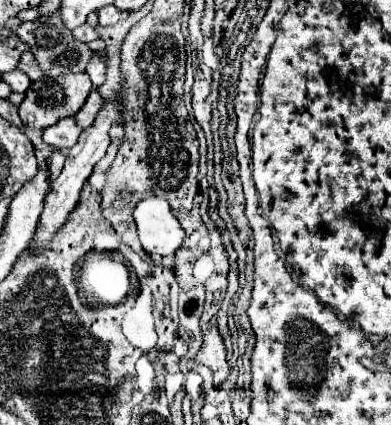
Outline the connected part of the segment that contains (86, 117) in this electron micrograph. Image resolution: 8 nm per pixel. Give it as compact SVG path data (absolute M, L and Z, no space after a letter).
M91 90L91 94L87 96L87 100L85 100L85 104L83 104L83 108L81 108L81 112L77 112L77 116L73 116L73 118L77 120L77 124L79 124L81 128L89 128L89 126L93 124L95 116L97 116L97 112L101 110L101 106L103 106L103 98L99 96L97 90Z

